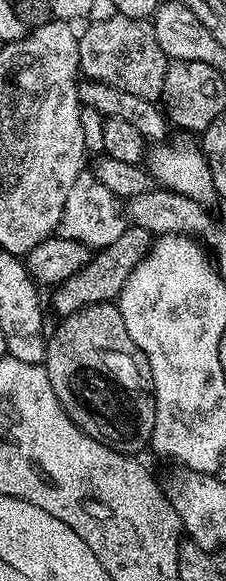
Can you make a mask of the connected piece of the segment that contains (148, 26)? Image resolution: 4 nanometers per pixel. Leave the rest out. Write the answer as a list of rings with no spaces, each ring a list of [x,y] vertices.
[[[113,16],[87,23],[78,38],[78,67],[87,81],[107,84],[136,94],[145,100],[157,101],[164,90],[167,56],[160,48],[154,25],[149,19],[137,20]]]

